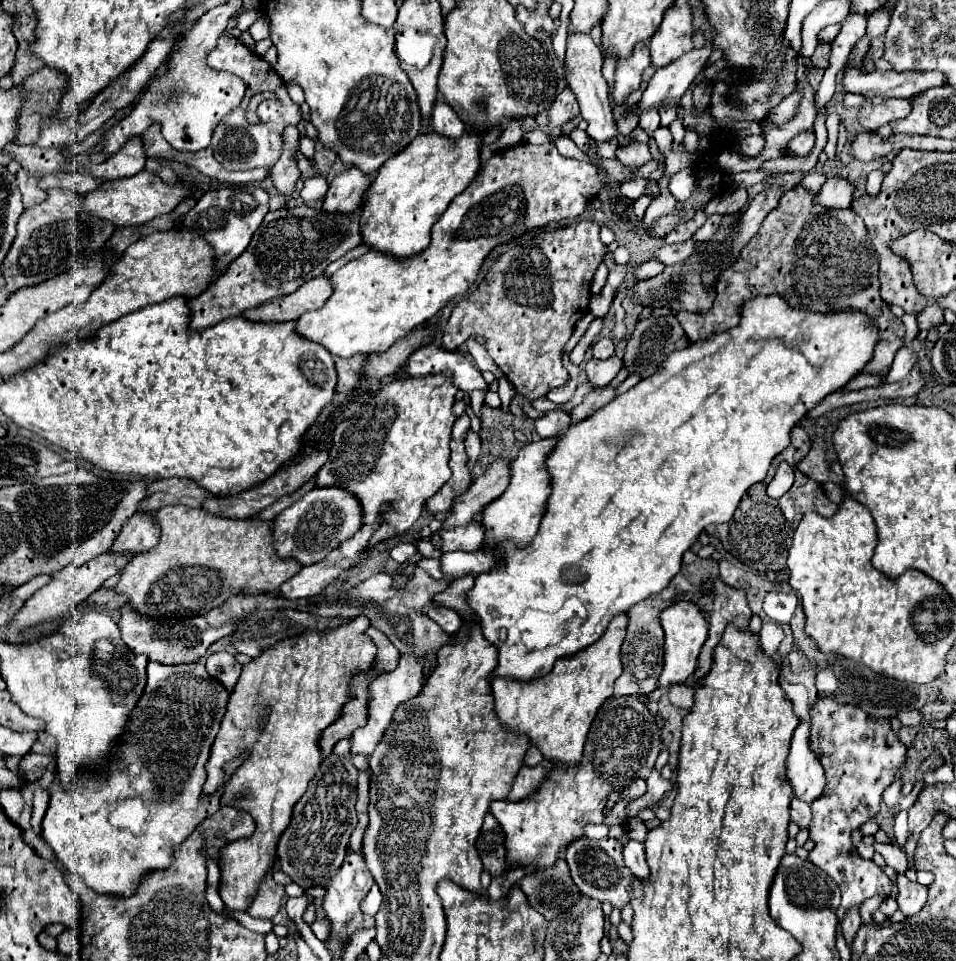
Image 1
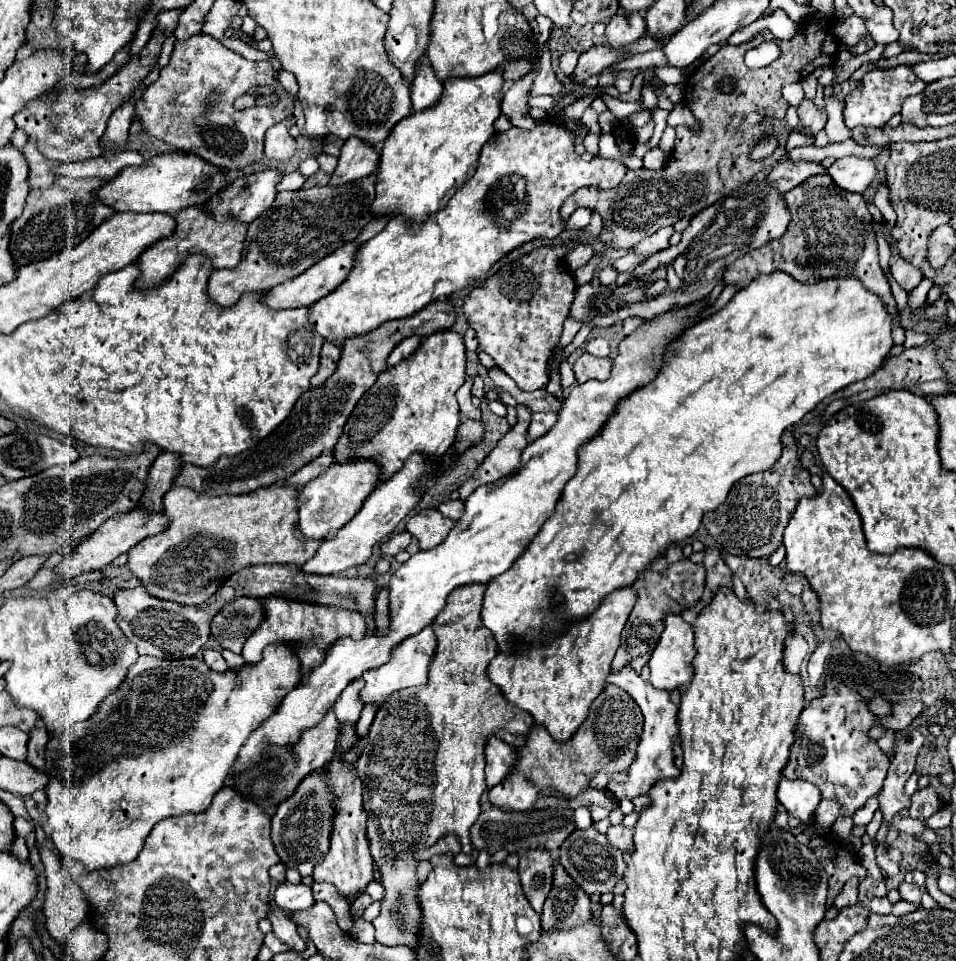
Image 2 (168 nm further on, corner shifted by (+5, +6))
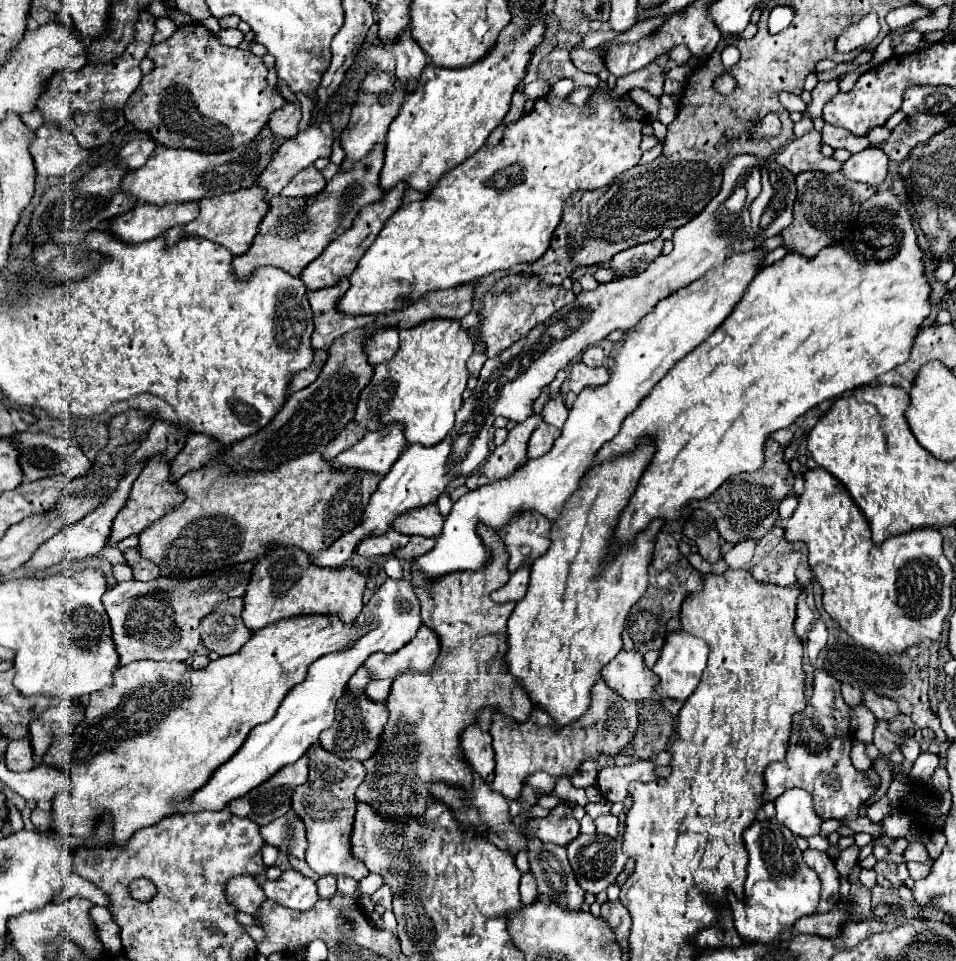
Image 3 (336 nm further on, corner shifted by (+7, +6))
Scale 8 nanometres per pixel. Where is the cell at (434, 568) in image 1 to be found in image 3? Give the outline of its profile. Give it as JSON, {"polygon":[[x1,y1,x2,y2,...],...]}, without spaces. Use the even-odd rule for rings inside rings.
{"polygon":[[396,557,387,560,383,564,383,570,389,578,396,581,400,580,403,576,401,561]]}

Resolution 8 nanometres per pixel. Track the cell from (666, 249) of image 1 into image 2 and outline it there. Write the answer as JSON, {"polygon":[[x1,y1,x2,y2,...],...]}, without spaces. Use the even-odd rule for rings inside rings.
{"polygon":[[628,251,624,257,620,257,620,259,614,261,614,267,616,267,620,273,624,273,624,271,634,271,638,265,646,263,646,259,648,259,648,257,642,257,642,255,638,255,636,251]]}

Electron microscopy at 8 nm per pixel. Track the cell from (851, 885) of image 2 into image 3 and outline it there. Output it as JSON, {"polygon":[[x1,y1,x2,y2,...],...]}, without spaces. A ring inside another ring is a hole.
{"polygon":[[852,845,852,847,848,847,848,849,844,849,842,853,840,853,840,857,838,857,838,861,836,861,836,869,840,871,840,875,844,875,844,877,848,877,850,875,850,871,852,871,852,867,856,865,856,861,858,861,858,847,856,845]]}

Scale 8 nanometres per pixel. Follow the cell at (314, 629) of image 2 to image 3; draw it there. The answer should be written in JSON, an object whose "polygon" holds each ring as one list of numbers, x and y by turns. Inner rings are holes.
{"polygon":[[276,545,266,555,258,557,252,567,252,577,244,595,242,619,252,631,294,615,338,615,350,623,362,611,364,589,366,575,358,569,316,567,310,553,298,547]]}

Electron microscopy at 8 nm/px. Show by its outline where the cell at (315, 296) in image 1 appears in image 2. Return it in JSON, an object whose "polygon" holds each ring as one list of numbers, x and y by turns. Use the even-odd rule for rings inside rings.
{"polygon":[[350,243,344,245,342,249,338,249,338,253,330,253,330,257,326,257,326,261,318,261,318,265,314,265,314,269,308,269,306,273,294,277,292,281,286,281,274,289,270,289,264,297,262,303,268,305,270,309,294,309,294,307,310,307,312,303,316,303,318,299,322,299,324,295,328,295,338,283,342,283,348,275,348,271,352,269,352,261,354,261,354,253,356,253,358,245]]}

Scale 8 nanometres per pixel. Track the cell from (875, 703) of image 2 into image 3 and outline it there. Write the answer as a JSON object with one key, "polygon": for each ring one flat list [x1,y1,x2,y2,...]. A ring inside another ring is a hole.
{"polygon":[[842,685,842,697,844,697,844,701,848,703,848,705,860,705,860,699,862,699,862,693,860,693,860,689,856,689,856,687,852,687,852,685]]}

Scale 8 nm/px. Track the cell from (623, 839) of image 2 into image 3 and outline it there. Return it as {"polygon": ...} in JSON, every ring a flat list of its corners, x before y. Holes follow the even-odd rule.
{"polygon":[[602,815,602,817,596,817,594,823,596,823,598,833,610,835,610,837,618,837,618,817,614,817,614,815]]}

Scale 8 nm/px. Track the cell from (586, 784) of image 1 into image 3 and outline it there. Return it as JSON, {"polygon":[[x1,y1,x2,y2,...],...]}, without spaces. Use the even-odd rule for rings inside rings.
{"polygon":[[598,679,592,687,592,701,588,711,566,727,556,727,540,707,534,707,524,723,518,723,516,719,510,719,508,715,496,711,492,715,490,727,496,751,496,777,492,781,492,789,512,801,520,797,524,779,534,771,544,771,552,777,570,777,570,773,576,773,576,765,580,765,580,761,584,759,596,759,601,754,614,757,634,737,638,729,638,717,638,703,624,699,602,679]]}

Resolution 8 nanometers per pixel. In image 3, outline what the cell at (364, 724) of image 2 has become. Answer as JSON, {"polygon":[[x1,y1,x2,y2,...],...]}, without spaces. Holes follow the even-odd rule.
{"polygon":[[376,679,376,681,370,681,368,687,366,687,366,693,368,697,372,697,372,701,386,701,388,699,388,693,390,693,390,685,392,685,392,679]]}

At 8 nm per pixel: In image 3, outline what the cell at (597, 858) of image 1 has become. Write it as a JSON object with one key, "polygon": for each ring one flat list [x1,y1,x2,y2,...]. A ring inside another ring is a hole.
{"polygon":[[580,833,580,837,576,837,576,841,572,841,566,849,580,887,594,895,606,891,606,887,616,881,628,861,622,851,622,843,600,833]]}

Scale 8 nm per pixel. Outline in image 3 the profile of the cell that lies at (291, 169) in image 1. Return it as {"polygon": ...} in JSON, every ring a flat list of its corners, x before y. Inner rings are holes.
{"polygon":[[286,101,286,105,270,115,270,129,278,139,290,139,298,133,298,123,302,119,302,111,296,103]]}

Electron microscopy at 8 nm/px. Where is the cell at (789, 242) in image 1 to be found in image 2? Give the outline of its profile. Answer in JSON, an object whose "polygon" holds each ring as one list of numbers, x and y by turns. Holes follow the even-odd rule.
{"polygon":[[828,173,814,175,784,195,788,211,792,215,786,233,780,239,766,243,760,249,736,259,724,277,726,285,746,287,760,275,784,271,800,283,820,283,836,277,858,277,866,289,876,293,886,311,892,317,892,339,896,345,904,343,904,329,900,327,900,315,886,281,886,293,882,293,882,267,878,265,876,237,870,229,872,215,866,209,866,201,860,193,846,193,830,181],[880,273,880,275,878,275]]}

